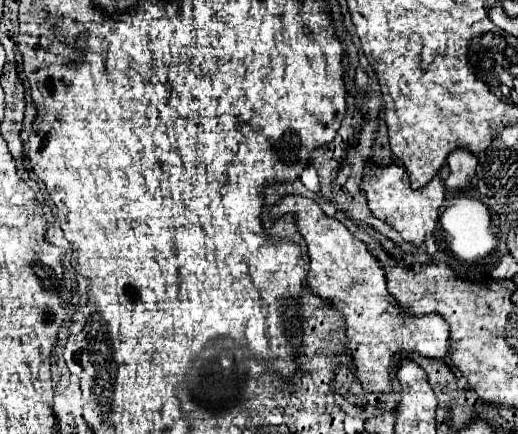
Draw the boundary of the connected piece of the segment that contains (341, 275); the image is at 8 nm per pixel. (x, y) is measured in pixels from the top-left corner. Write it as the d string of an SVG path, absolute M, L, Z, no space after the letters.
M287 196L273 208L273 218L295 212L297 228L309 246L309 288L313 294L331 300L347 322L349 350L355 362L355 374L363 388L371 394L391 394L391 368L397 360L419 354L431 360L449 362L449 324L439 314L425 314L421 318L401 312L397 300L387 290L385 270L367 246L355 238L337 218L329 218L309 198Z

